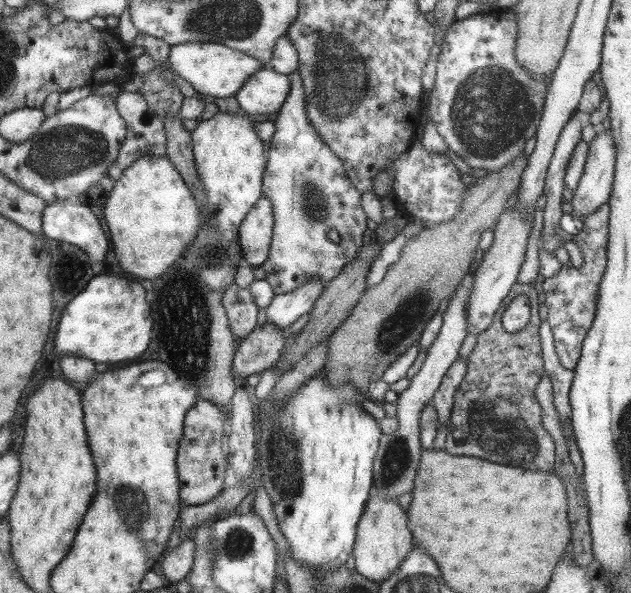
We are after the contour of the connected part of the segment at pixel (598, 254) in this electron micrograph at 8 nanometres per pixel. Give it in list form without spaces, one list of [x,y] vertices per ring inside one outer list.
[[[607,202],[593,213],[582,217],[583,228],[577,235],[573,235],[571,242],[581,251],[583,263],[578,268],[571,267],[570,263],[561,264],[557,274],[542,282],[543,304],[547,308],[546,322],[551,328],[554,351],[560,364],[571,371],[577,366],[583,339],[589,332],[597,311],[599,283],[602,281],[603,273],[606,272],[608,219]]]

